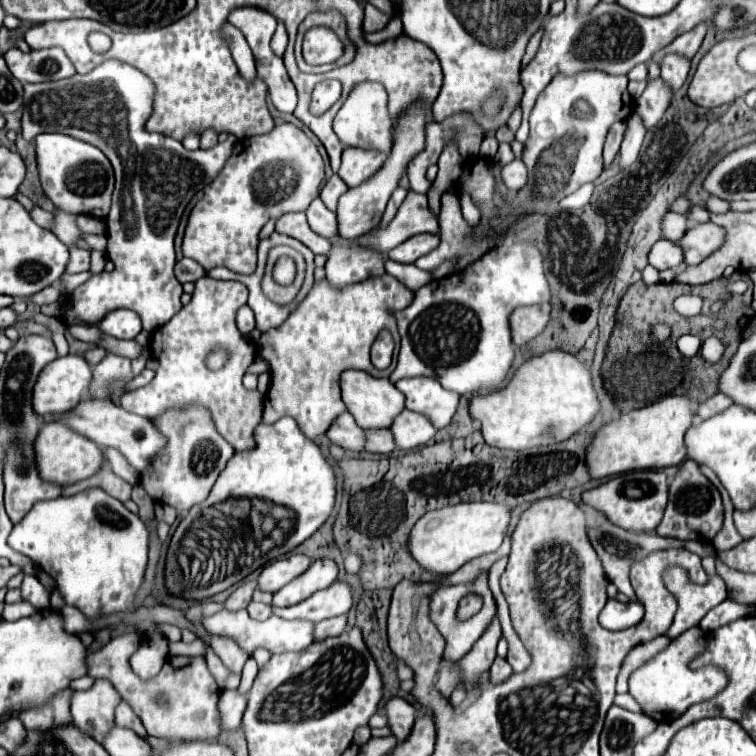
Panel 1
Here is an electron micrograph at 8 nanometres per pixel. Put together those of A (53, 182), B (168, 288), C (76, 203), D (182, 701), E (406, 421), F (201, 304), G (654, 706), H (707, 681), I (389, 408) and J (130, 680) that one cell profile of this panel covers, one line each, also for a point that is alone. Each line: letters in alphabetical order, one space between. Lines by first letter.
A C
B
D J
E
F
G H
I

